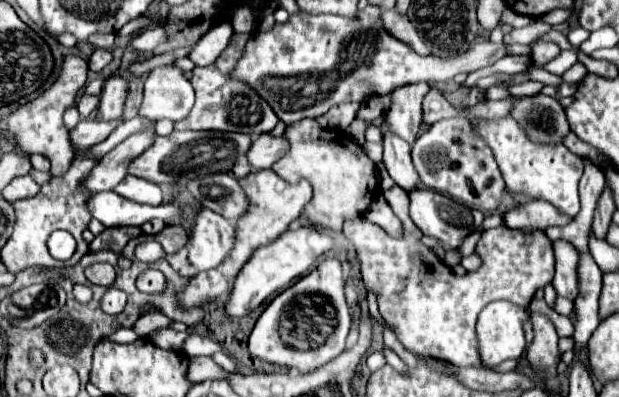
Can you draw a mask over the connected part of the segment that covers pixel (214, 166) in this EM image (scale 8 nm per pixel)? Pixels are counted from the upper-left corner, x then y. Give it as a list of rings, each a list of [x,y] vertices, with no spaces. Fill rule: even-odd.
[[[172,131],[168,137],[154,137],[154,143],[142,157],[130,163],[128,173],[138,175],[150,183],[184,183],[188,179],[204,177],[210,173],[230,173],[238,155],[246,155],[250,149],[250,135],[222,133],[222,131]]]

